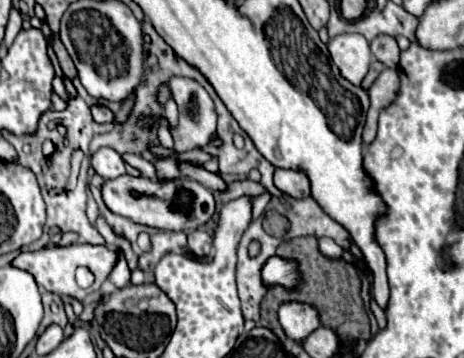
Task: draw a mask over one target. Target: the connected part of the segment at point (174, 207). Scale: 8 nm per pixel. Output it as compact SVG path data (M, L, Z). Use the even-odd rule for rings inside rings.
M122 175L118 179L110 179L102 187L102 197L110 211L130 217L136 223L166 229L166 231L186 231L202 227L214 215L214 197L210 189L200 185L190 177L182 177L180 181L154 181L146 177L130 177Z

